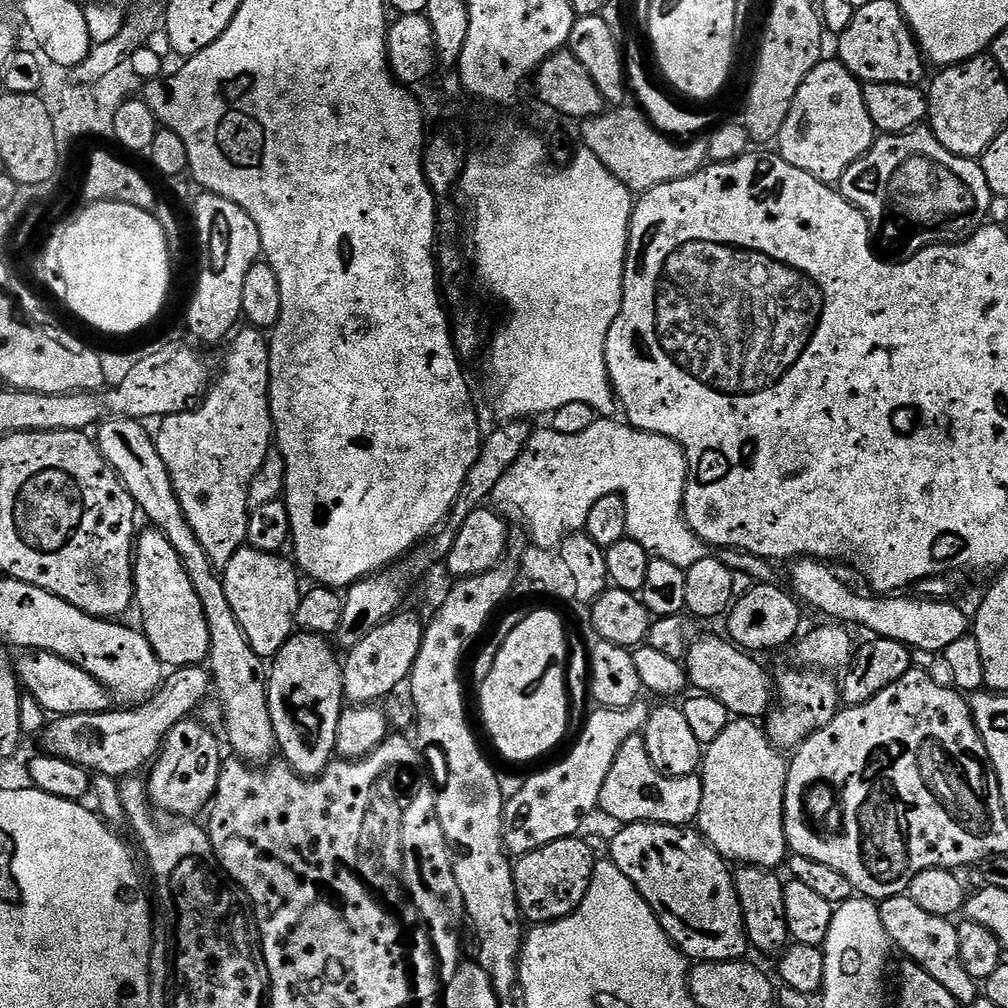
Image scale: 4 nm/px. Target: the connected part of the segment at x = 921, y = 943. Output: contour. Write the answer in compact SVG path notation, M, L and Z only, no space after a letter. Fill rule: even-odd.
M907 894L881 900L878 907L888 939L899 951L901 948L905 952L904 956L909 961L916 963L931 978L936 978L946 990L950 990L960 1005L971 1006L978 999L977 981L972 980L962 966L962 958L958 954L957 925L951 919L926 914L926 910L922 910L922 906L918 906L918 902L914 902Z

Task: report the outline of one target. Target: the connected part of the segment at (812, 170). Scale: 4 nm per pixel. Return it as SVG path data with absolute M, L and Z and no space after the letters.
M821 59L810 74L806 74L806 82L798 86L798 94L790 106L790 114L786 114L786 122L782 126L778 137L778 155L790 162L790 166L798 166L798 170L806 170L814 178L818 178L822 183L829 186L839 185L842 174L850 170L858 158L862 158L872 148L872 143L878 138L878 133L874 122L870 118L870 110L866 110L864 101L864 90L861 81L846 70L846 66L841 64L839 59Z

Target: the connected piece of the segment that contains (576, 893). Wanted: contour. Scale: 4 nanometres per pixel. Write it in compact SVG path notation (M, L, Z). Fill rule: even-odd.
M583 838L550 842L519 857L514 871L521 917L533 925L550 924L553 920L561 920L571 912L577 912L592 885L597 859L597 854L590 850Z

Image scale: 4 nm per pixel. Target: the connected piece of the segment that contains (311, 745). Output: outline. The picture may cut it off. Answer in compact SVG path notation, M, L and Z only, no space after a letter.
M297 631L282 646L282 650L274 657L270 664L268 673L268 701L270 702L270 722L274 722L274 734L276 735L276 746L279 755L282 757L283 763L287 764L293 772L297 772L299 776L305 778L315 778L321 776L326 770L326 766L332 763L336 750L336 735L338 734L338 722L340 714L346 707L346 697L344 695L344 670L341 661L336 660L337 649L323 636L316 635L315 632Z

